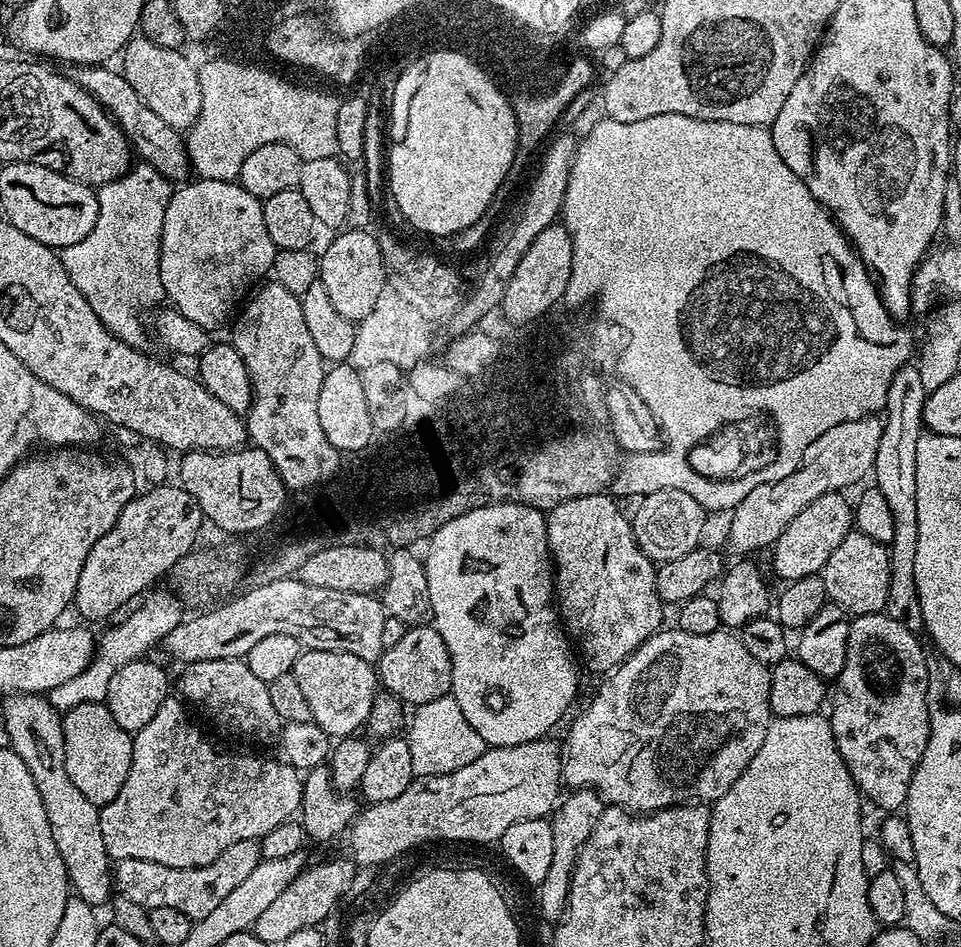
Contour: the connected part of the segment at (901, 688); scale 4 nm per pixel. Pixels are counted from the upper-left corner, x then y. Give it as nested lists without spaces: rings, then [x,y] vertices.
[[[885,611],[855,617],[850,623],[850,638],[846,642],[846,666],[842,666],[839,676],[834,681],[836,693],[833,696],[831,693],[830,696],[830,708],[832,704],[830,719],[838,754],[842,758],[842,762],[846,762],[846,770],[850,770],[850,778],[856,784],[861,797],[867,803],[869,800],[874,807],[881,808],[881,813],[884,814],[896,814],[903,809],[910,790],[910,778],[914,778],[914,770],[920,765],[920,759],[926,750],[926,742],[930,734],[930,722],[928,721],[928,656],[926,651],[924,652],[923,646],[920,645],[920,638],[917,633],[910,631],[902,622],[894,622],[894,618],[890,618]]]

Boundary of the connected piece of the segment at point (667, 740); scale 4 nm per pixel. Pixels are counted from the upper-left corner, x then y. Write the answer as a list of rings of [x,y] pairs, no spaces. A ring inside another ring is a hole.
[[[679,630],[672,632],[657,631],[648,637],[635,652],[627,656],[618,667],[612,669],[608,680],[592,696],[592,701],[576,716],[576,721],[568,728],[568,737],[562,740],[562,780],[569,789],[592,788],[599,792],[609,805],[626,808],[629,812],[647,814],[663,808],[677,808],[679,804],[693,802],[714,802],[738,782],[746,770],[750,758],[758,754],[758,746],[766,738],[766,730],[773,719],[770,706],[769,665],[763,664],[746,650],[741,637],[728,630],[714,634],[686,634]]]

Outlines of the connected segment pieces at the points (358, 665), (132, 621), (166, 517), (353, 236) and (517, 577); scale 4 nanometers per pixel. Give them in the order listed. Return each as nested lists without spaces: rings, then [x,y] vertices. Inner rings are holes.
[[[304,650],[291,672],[294,678],[298,678],[298,686],[310,706],[313,722],[322,726],[329,738],[359,733],[367,725],[372,703],[378,694],[378,672],[373,665],[345,652]]]
[[[175,591],[155,592],[145,595],[121,624],[114,625],[109,632],[99,633],[96,654],[92,657],[92,664],[86,666],[86,670],[74,674],[74,678],[67,679],[66,682],[62,682],[62,686],[54,686],[54,690],[47,692],[46,699],[56,707],[57,712],[63,714],[82,704],[105,703],[110,690],[110,678],[114,678],[116,671],[131,660],[141,659],[148,654],[155,644],[157,647],[164,641],[166,634],[170,634],[174,626],[178,626],[180,621],[185,619],[185,609],[181,607]]]
[[[175,483],[152,486],[144,491],[148,492],[141,491],[135,499],[129,501],[118,516],[113,528],[94,543],[81,568],[74,608],[77,608],[88,620],[104,620],[107,616],[114,615],[123,604],[131,605],[137,597],[147,593],[153,587],[151,584],[155,580],[162,579],[171,568],[173,571],[179,565],[182,556],[190,550],[199,524],[205,517],[194,497],[185,488],[179,487]]]
[[[352,226],[341,231],[319,253],[320,281],[330,294],[330,302],[342,314],[342,318],[359,322],[377,305],[378,294],[383,289],[385,279],[384,259],[380,241],[375,235],[364,232],[363,227]],[[348,231],[349,232],[344,232]]]
[[[497,502],[470,510],[442,526],[427,541],[428,556],[423,557],[426,570],[426,586],[430,586],[430,606],[434,617],[434,627],[442,634],[448,652],[452,655],[452,691],[450,695],[462,706],[466,722],[482,734],[485,745],[493,748],[518,746],[522,742],[538,740],[549,735],[548,732],[564,716],[564,711],[572,704],[576,696],[576,664],[572,661],[572,652],[568,649],[569,637],[558,619],[558,608],[554,603],[554,568],[550,563],[548,551],[548,525],[546,516],[539,508],[527,508],[525,504]]]

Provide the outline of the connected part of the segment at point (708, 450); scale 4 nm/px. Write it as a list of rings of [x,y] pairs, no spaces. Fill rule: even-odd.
[[[755,408],[750,410],[750,414],[738,414],[738,418],[722,421],[722,426],[717,432],[709,434],[706,439],[688,451],[686,462],[690,462],[690,466],[703,479],[736,486],[736,480],[749,480],[751,477],[756,477],[766,466],[770,466],[767,456],[773,441],[769,438],[776,432],[774,418],[765,408]],[[752,436],[758,436],[762,440],[753,444]],[[767,437],[768,440],[764,440]],[[744,468],[748,468],[748,472],[744,472]]]

